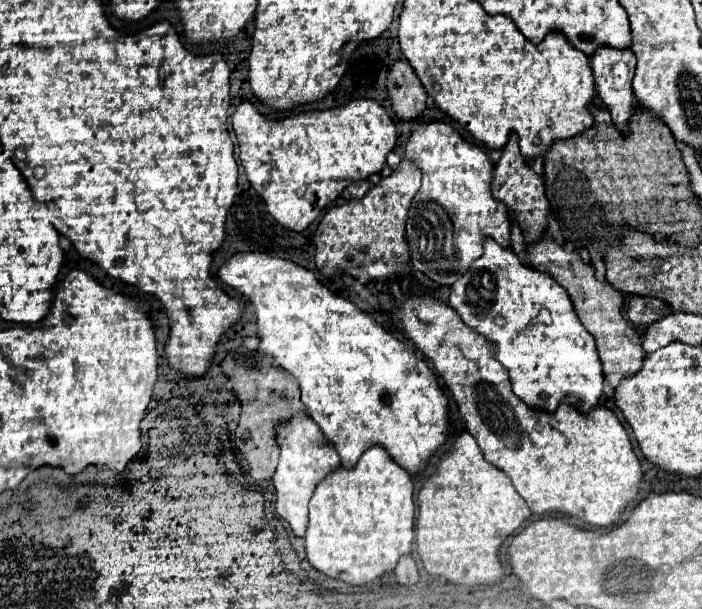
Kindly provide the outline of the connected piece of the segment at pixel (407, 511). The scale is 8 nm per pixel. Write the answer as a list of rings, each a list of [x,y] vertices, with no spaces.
[[[373,445],[369,447],[357,461],[355,467],[347,469],[347,467],[339,467],[335,471],[329,473],[329,477],[325,477],[325,481],[321,481],[311,497],[311,503],[309,503],[309,525],[307,525],[307,535],[305,535],[305,551],[307,551],[307,559],[309,563],[319,569],[321,573],[325,573],[327,577],[333,577],[333,579],[341,579],[341,581],[347,581],[349,585],[365,585],[377,577],[381,577],[383,573],[389,573],[395,569],[397,561],[401,555],[409,553],[411,551],[411,541],[413,541],[413,519],[415,519],[415,505],[413,505],[413,479],[411,475],[399,465],[395,463],[393,459],[389,459],[389,453],[381,447],[381,445]]]

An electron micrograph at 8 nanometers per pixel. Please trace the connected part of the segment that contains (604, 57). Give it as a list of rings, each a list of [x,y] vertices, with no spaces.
[[[601,45],[595,49],[595,53],[591,55],[591,69],[593,69],[593,77],[595,77],[595,91],[601,97],[601,101],[605,103],[605,107],[611,111],[613,123],[619,125],[619,129],[623,129],[623,133],[627,133],[627,121],[633,113],[633,89],[631,89],[631,81],[633,81],[633,65],[635,65],[635,57],[631,49],[615,49],[615,47],[607,47]]]

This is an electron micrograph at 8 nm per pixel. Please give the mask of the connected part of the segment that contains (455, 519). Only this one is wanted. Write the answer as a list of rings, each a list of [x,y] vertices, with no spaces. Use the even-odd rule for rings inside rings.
[[[457,433],[451,449],[437,461],[435,473],[423,481],[417,501],[417,553],[427,573],[467,587],[501,581],[505,569],[499,561],[499,547],[531,517],[531,511],[515,493],[509,475],[483,459],[471,433]]]

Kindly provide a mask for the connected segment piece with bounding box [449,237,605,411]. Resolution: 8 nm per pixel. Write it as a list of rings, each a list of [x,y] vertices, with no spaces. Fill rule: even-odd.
[[[485,237],[483,249],[485,249],[483,255],[471,263],[469,271],[465,271],[453,283],[449,305],[457,309],[459,317],[465,319],[469,327],[477,329],[497,345],[497,361],[509,371],[513,393],[517,393],[517,397],[521,397],[527,405],[553,411],[563,401],[563,397],[569,397],[569,403],[581,405],[583,411],[595,407],[603,393],[603,381],[605,381],[601,361],[595,349],[593,335],[583,327],[581,319],[577,319],[573,303],[565,293],[565,289],[561,289],[561,285],[557,285],[557,281],[553,281],[549,273],[539,273],[537,269],[523,265],[511,247],[501,247],[491,237]],[[543,309],[549,311],[551,325],[539,319]],[[541,393],[547,395],[545,401],[539,397]]]

